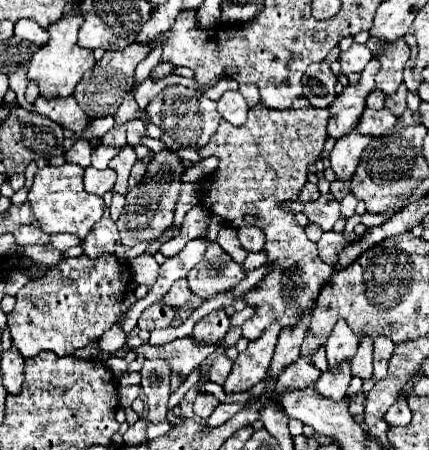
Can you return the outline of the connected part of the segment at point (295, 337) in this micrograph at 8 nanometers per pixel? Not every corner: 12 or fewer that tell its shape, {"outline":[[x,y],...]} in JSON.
{"outline":[[311,312],[291,330],[281,330],[269,366],[269,378],[297,362]]}

